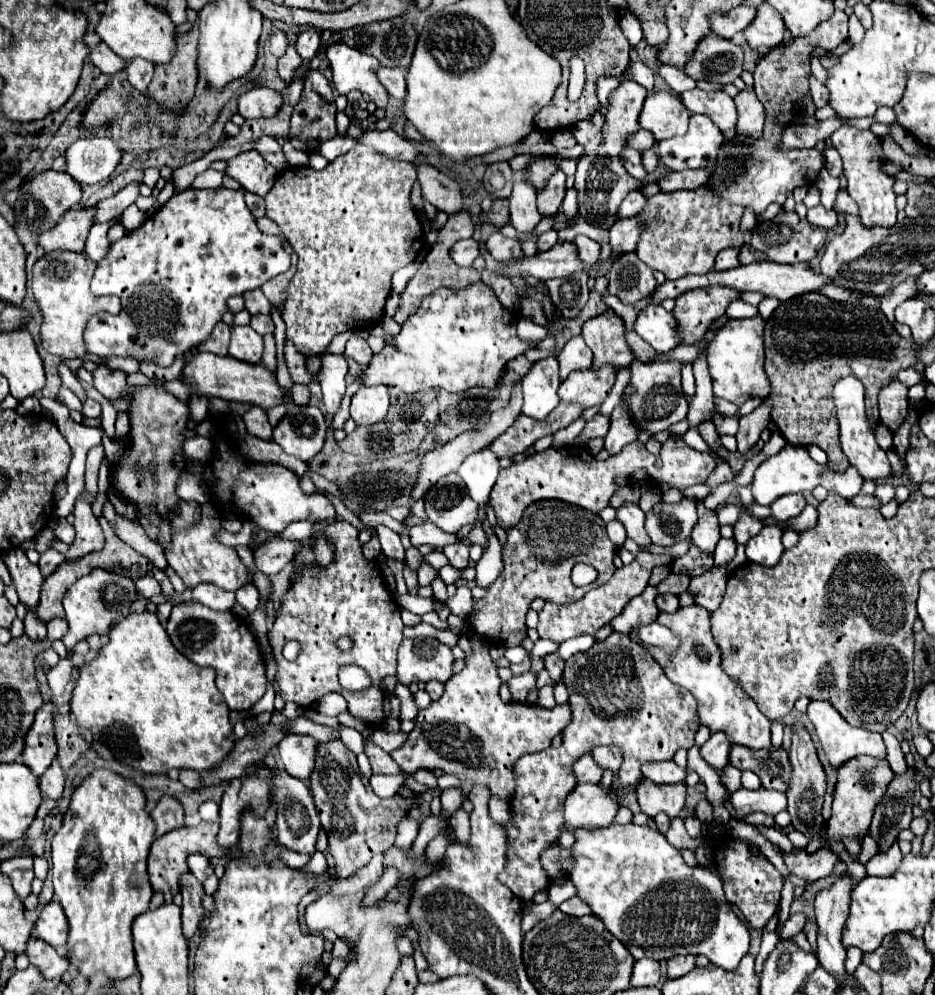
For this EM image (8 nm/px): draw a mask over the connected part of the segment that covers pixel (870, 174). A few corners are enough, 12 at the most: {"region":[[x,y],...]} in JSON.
{"region":[[872,131],[830,137],[866,227],[897,223],[894,177]]}

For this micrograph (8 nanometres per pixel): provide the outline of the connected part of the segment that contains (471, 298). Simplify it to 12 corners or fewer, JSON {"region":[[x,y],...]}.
{"region":[[484,283],[436,289],[362,369],[404,393],[494,389],[530,345]]}

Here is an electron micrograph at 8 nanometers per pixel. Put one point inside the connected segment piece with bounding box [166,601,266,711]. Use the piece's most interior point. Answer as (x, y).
(218, 639)

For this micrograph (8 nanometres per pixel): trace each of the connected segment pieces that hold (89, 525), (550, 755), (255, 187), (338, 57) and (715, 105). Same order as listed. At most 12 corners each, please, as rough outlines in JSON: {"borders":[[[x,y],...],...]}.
{"borders":[[[82,491],[74,503],[76,539],[66,559],[104,547],[104,533]],[[628,635],[566,661],[562,745],[516,761],[508,861],[522,901],[577,785],[571,767],[620,747],[642,765],[692,747],[696,699]],[[254,149],[228,159],[224,173],[264,197],[278,171]],[[344,43],[330,45],[338,93],[358,89],[386,107],[380,63]],[[684,91],[690,113],[708,115],[726,137],[736,129],[736,107],[724,91]]]}

